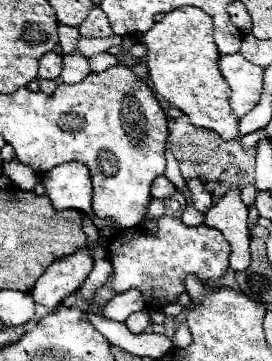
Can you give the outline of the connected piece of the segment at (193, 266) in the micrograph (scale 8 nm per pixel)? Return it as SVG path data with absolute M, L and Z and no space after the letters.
M160 216L158 230L146 234L140 228L116 230L108 240L108 256L114 266L112 286L116 292L126 292L130 288L140 288L148 308L162 308L176 302L182 292L182 280L188 274L198 276L204 282L220 278L228 268L230 244L222 232L210 226L186 226L180 218Z

